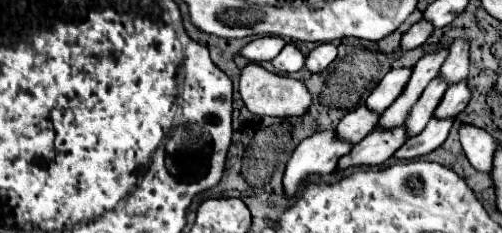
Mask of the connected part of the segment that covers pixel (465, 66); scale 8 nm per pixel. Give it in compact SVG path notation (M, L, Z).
M459 36L451 44L451 52L439 74L443 78L447 78L449 84L455 84L455 82L467 78L467 72L469 72L469 38Z

